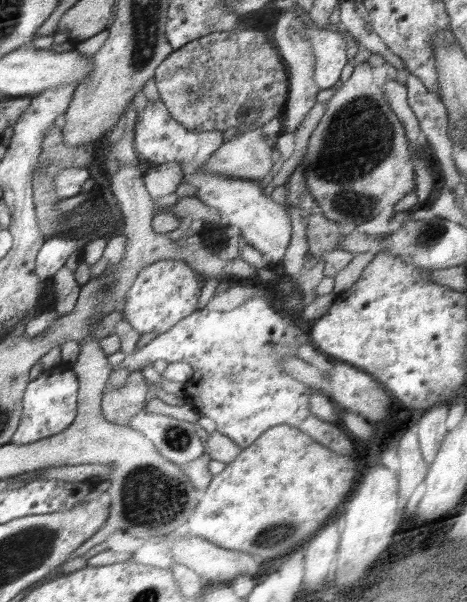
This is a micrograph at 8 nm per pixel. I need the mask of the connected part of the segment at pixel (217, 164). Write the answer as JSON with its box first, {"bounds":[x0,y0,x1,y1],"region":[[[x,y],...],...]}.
{"bounds":[206,126,274,182],"region":[[[264,126],[242,130],[238,136],[222,146],[206,164],[206,172],[216,172],[226,178],[244,178],[264,182],[272,172],[274,138],[264,134]]]}

